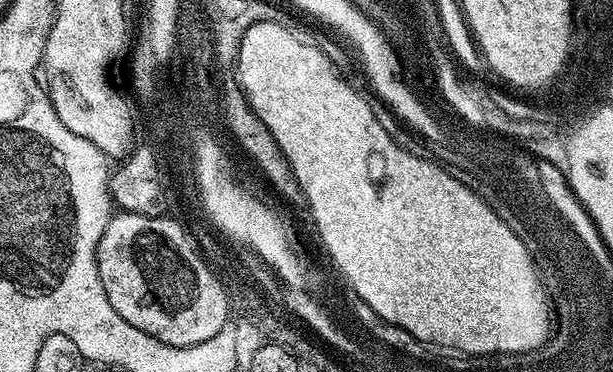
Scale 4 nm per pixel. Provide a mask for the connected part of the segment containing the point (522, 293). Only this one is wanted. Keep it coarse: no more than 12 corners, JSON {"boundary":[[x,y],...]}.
{"boundary":[[311,43],[235,83],[331,263],[413,341],[550,337],[531,255]]}

